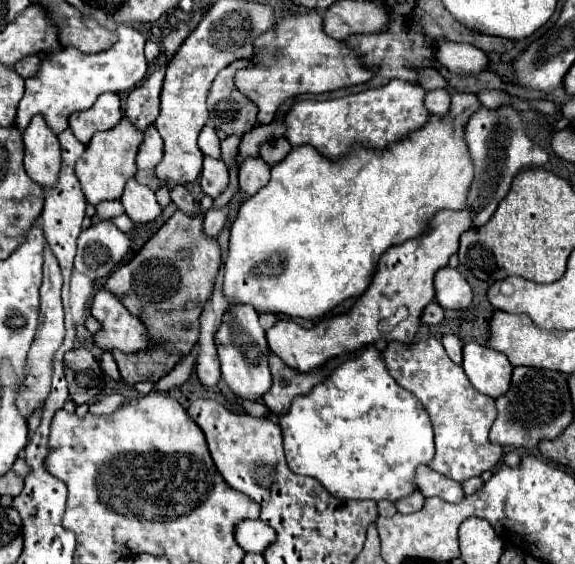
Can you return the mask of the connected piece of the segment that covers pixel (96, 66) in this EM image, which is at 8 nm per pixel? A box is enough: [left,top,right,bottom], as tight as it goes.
[16,25,148,135]

